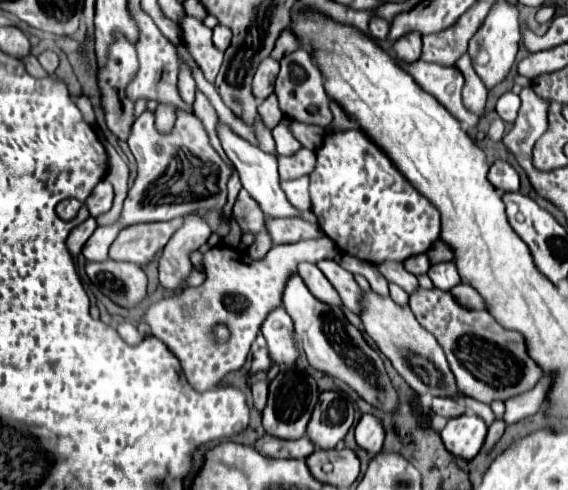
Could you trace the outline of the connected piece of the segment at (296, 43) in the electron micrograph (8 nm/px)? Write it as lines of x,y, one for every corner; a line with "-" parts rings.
288,27
286,31
280,33
280,37
278,37
278,41
276,41
276,47
274,47
274,51
272,51
270,55
280,61
284,55
288,55
290,51
296,51
298,47
300,47
300,39
298,39
296,33
290,31
290,27

